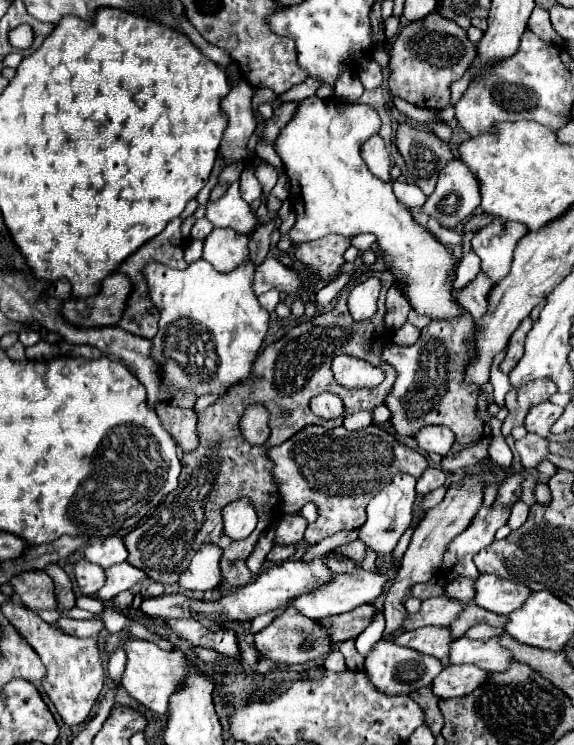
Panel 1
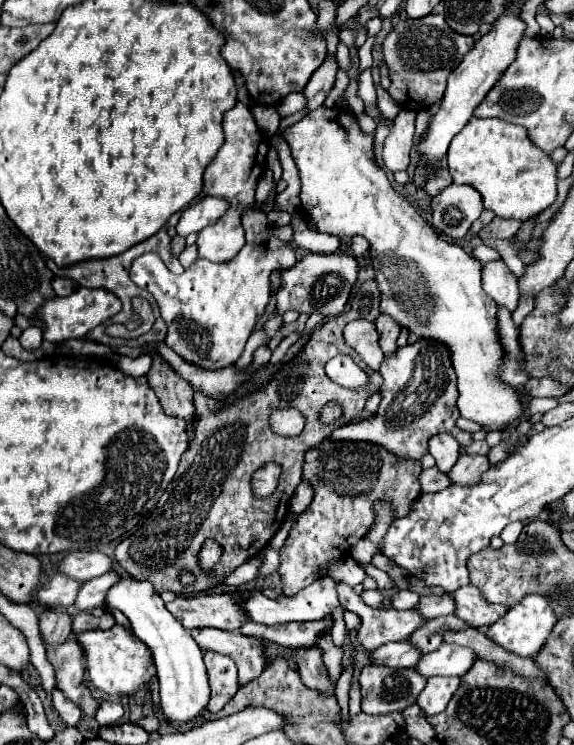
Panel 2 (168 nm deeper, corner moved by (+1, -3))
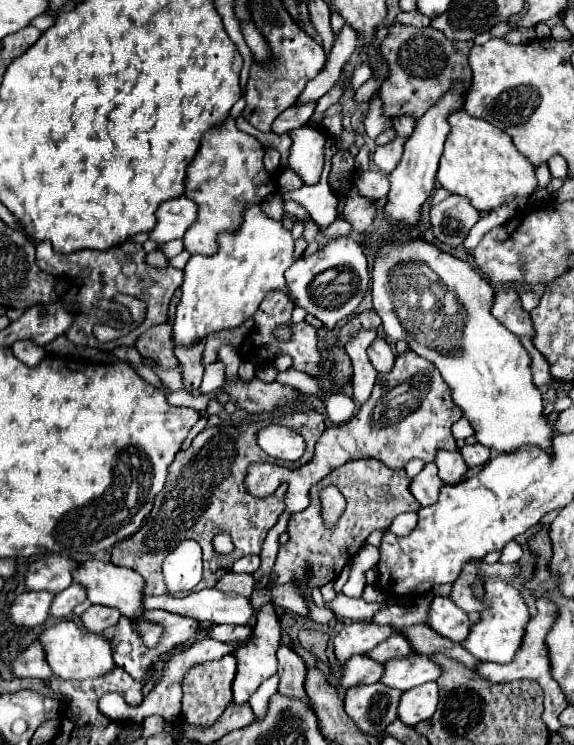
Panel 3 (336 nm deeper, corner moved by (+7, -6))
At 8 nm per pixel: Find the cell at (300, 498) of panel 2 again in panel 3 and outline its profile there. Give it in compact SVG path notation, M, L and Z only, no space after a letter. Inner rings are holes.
M409 350L395 360L395 366L387 374L379 374L371 398L359 408L359 412L347 420L345 424L327 428L317 446L315 456L309 464L301 466L299 470L291 470L289 474L289 490L285 494L285 510L273 530L269 530L263 550L261 550L261 568L253 574L255 586L265 588L269 584L269 572L275 564L277 550L279 550L279 536L287 532L289 518L309 506L309 488L317 484L329 470L343 466L349 460L357 458L377 458L389 468L403 468L411 458L421 458L423 462L433 462L439 450L457 450L455 438L451 436L451 426L461 418L461 410L453 402L449 394L449 386L437 372L433 364L421 358L417 352ZM405 384L405 392L393 392L397 386Z

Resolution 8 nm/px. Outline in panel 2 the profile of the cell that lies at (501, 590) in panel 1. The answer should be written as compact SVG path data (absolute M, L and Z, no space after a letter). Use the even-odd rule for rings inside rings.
M471 585L457 589L453 595L455 595L455 603L457 603L455 615L461 617L463 621L471 623L471 627L491 625L507 613L507 607L499 607L499 603L483 601L481 591Z

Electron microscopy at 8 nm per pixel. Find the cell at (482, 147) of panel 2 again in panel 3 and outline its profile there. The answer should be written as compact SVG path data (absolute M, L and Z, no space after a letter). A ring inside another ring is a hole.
M465 110L453 112L447 122L451 130L439 162L439 184L445 190L469 198L477 210L495 210L517 196L533 194L537 186L535 168L523 154L519 154L509 134L481 118L469 116Z

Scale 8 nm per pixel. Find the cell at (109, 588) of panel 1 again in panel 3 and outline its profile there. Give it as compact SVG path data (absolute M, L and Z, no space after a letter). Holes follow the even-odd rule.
M71 584L63 592L55 594L55 600L53 600L53 606L49 608L49 612L55 618L67 618L73 612L73 608L83 600L85 600L85 590L79 584Z

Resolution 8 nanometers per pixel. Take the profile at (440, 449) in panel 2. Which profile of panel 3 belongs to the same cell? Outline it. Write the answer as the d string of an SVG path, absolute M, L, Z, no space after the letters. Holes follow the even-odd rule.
M441 450L441 454L437 454L435 464L439 466L439 478L445 484L459 484L459 482L463 482L465 474L469 470L469 466L465 466L465 460L461 458L459 452Z

